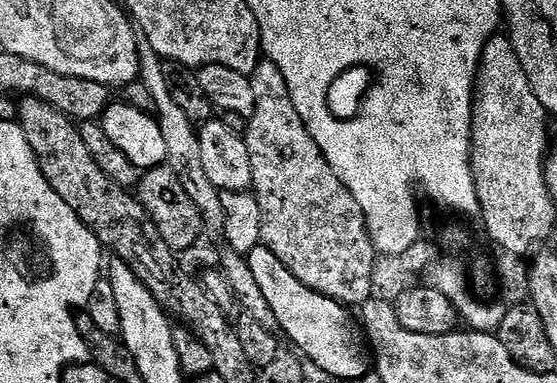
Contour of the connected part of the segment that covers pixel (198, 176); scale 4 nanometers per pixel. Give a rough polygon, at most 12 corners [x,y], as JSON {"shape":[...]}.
{"shape":[[140,47],[139,81],[157,105],[167,164],[220,231],[221,199],[199,149],[198,127],[176,103],[163,59]]}

